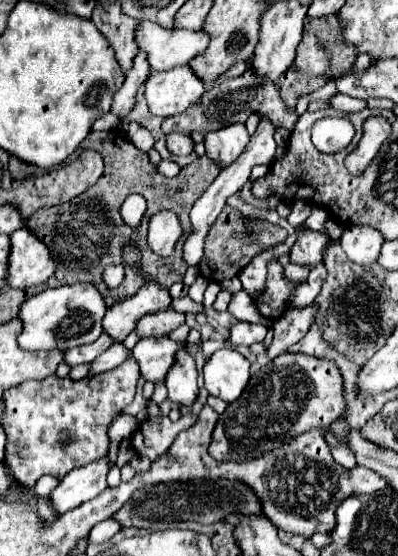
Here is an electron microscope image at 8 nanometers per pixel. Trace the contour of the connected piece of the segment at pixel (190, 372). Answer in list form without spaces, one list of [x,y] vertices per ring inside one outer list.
[[[178,350],[176,362],[166,374],[164,380],[168,388],[168,398],[172,402],[192,406],[196,396],[198,396],[198,386],[196,386],[196,362],[186,350]]]

